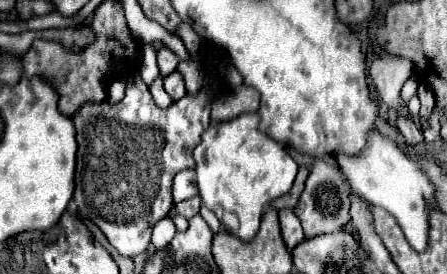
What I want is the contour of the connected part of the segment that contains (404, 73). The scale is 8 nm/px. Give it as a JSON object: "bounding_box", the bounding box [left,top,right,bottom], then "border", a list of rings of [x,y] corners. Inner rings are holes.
{"bounding_box":[371,58,413,108],"border":[[[377,58],[371,68],[371,80],[381,100],[391,108],[401,102],[401,86],[411,76],[413,64],[405,58]]]}

